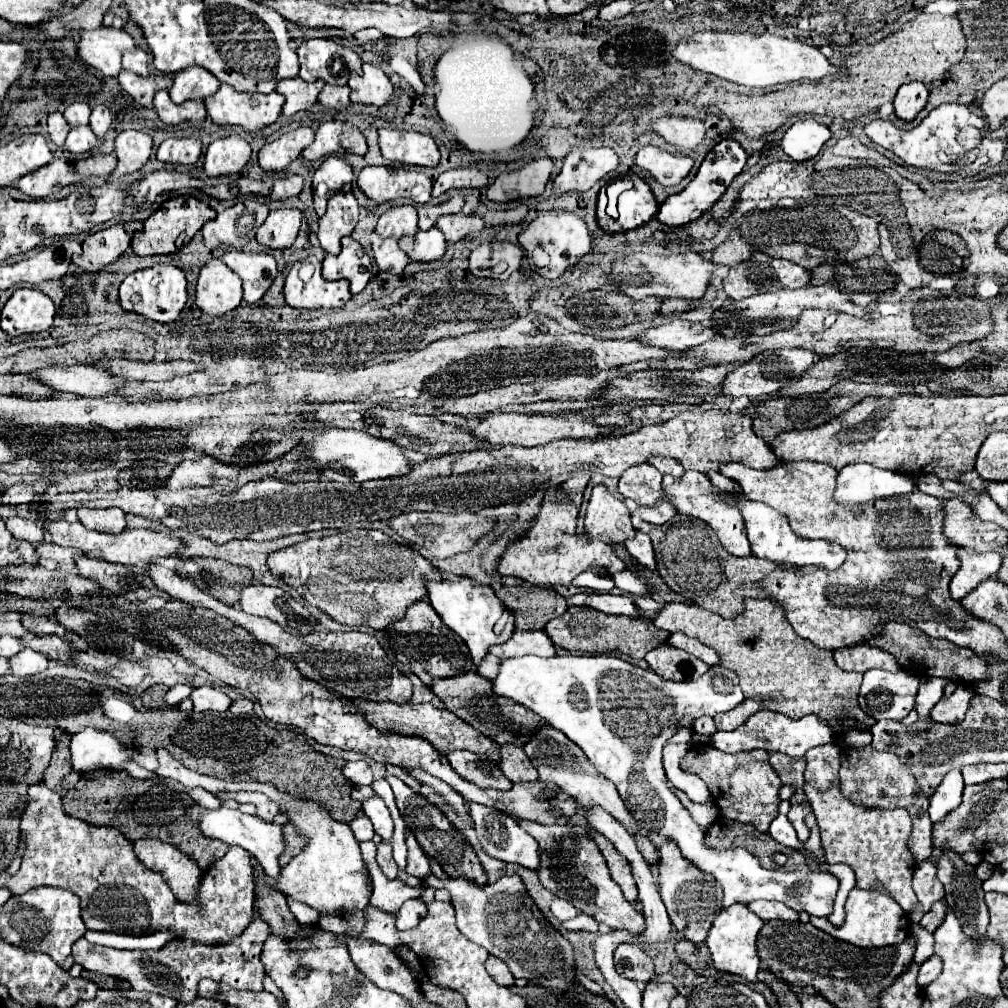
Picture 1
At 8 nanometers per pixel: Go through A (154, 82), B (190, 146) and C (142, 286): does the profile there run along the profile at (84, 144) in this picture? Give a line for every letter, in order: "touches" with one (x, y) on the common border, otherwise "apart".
A: apart
B: apart
C: apart

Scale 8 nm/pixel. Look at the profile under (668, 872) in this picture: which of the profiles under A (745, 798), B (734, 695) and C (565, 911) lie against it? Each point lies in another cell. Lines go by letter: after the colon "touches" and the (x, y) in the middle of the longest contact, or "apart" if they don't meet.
A: apart
B: touches (698, 868)
C: apart

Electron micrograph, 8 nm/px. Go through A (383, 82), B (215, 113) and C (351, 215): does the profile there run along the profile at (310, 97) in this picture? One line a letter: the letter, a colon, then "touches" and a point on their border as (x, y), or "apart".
A: apart
B: touches (284, 100)
C: apart

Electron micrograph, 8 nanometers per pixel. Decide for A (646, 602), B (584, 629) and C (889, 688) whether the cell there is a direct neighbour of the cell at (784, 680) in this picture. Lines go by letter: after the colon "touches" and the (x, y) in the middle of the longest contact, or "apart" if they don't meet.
A: touches (658, 610)
B: touches (659, 627)
C: touches (858, 702)

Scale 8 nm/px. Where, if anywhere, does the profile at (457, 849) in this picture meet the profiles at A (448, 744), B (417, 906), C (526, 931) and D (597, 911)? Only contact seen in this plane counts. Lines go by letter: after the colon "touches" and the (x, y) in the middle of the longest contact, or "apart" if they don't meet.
A: apart
B: apart
C: touches (469, 880)
D: apart

